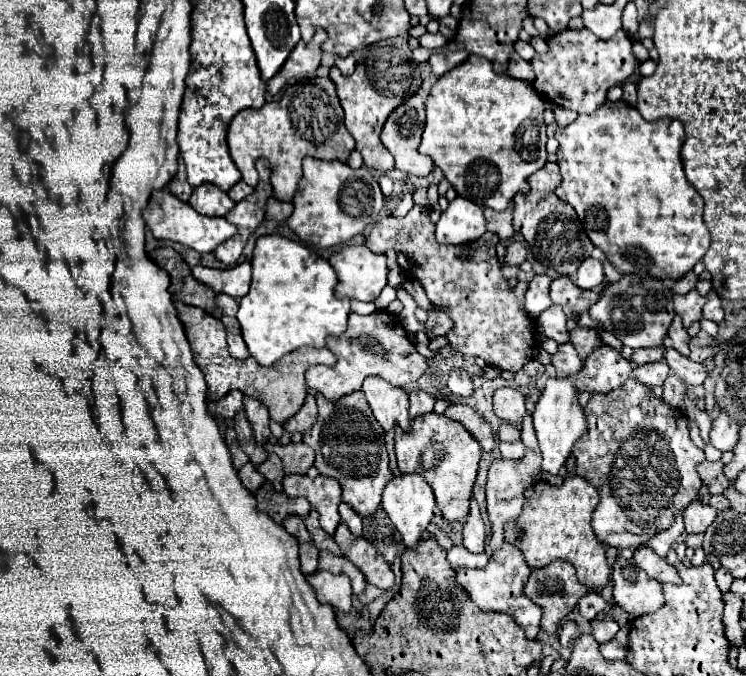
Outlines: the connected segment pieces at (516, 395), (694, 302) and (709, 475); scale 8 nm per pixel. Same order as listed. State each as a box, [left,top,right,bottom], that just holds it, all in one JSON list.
[[493,387,525,425],[673,289,705,327],[697,461,729,503]]

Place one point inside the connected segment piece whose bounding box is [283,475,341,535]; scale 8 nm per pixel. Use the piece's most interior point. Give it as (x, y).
(324, 494)

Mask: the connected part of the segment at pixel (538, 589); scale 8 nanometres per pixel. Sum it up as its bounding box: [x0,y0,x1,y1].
[525,561,587,635]

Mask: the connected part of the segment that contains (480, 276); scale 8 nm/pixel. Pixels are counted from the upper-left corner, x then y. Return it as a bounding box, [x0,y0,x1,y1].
[367,205,537,373]

